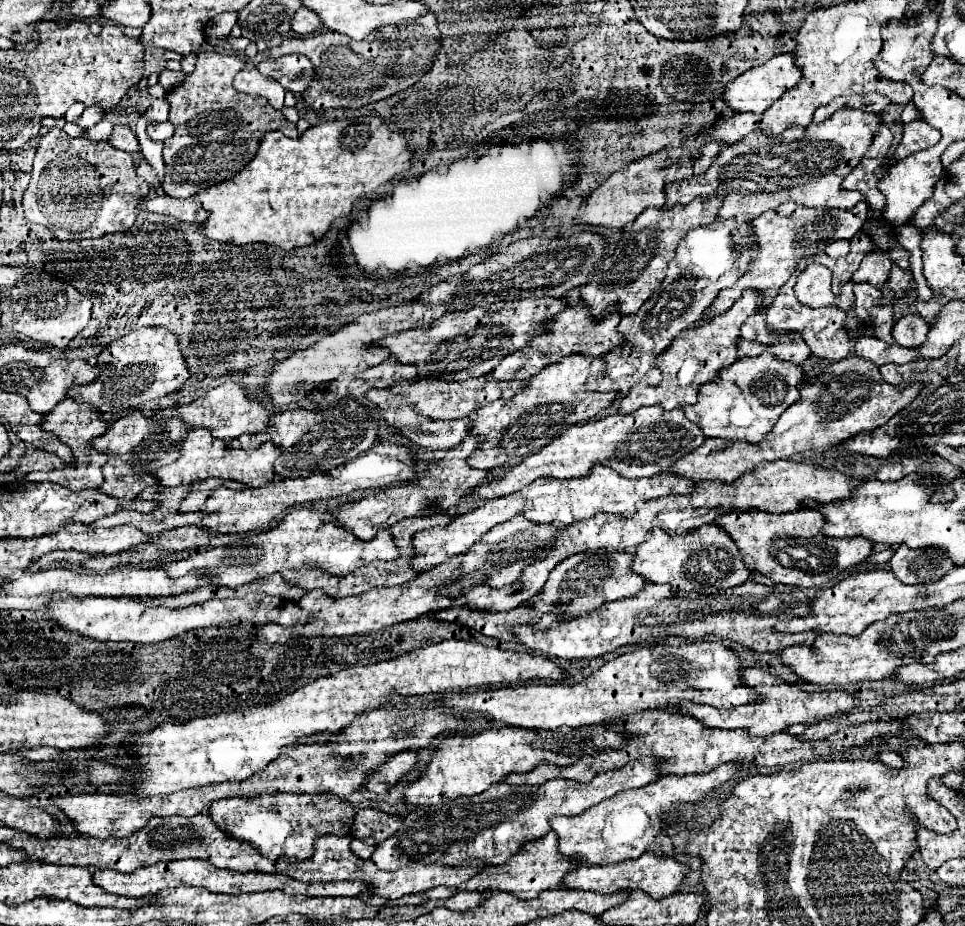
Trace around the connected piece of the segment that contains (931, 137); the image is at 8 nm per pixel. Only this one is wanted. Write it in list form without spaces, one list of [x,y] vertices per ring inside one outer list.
[[[912,121],[908,125],[904,125],[902,141],[896,147],[894,155],[890,157],[890,161],[886,161],[886,165],[882,165],[884,171],[888,167],[892,167],[896,161],[902,161],[902,159],[906,159],[906,157],[910,157],[910,155],[914,155],[918,151],[924,151],[924,149],[936,145],[938,141],[940,141],[938,129],[930,127],[926,121]]]

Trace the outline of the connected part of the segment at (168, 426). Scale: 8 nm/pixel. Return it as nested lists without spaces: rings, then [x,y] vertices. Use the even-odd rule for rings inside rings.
[[[134,411],[126,417],[116,419],[104,435],[92,441],[92,449],[108,455],[108,461],[102,467],[104,483],[98,489],[102,489],[102,493],[112,495],[116,499],[126,499],[126,501],[136,499],[136,495],[142,489],[156,485],[156,479],[152,477],[154,469],[168,465],[178,457],[176,449],[180,449],[180,439],[184,437],[184,433],[186,425],[176,417],[156,421],[150,415]]]

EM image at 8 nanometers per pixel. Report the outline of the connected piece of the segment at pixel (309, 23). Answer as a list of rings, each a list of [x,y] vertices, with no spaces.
[[[302,7],[294,13],[294,17],[290,21],[290,29],[298,35],[314,35],[322,29],[322,23],[314,11]]]

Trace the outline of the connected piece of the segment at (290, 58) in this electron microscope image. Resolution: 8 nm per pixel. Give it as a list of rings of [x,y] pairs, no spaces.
[[[284,55],[276,61],[262,61],[256,69],[278,81],[290,93],[302,93],[312,83],[312,63],[304,55]]]

